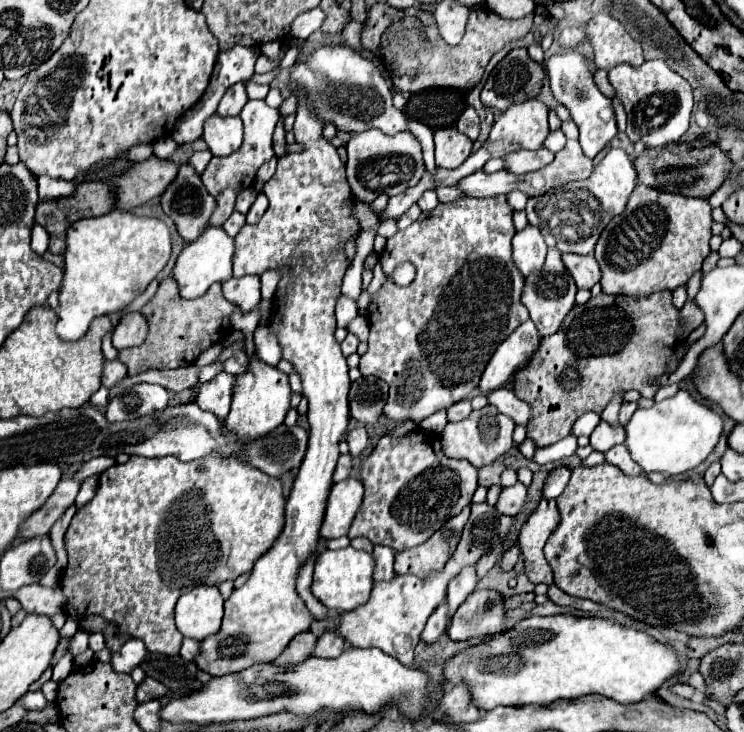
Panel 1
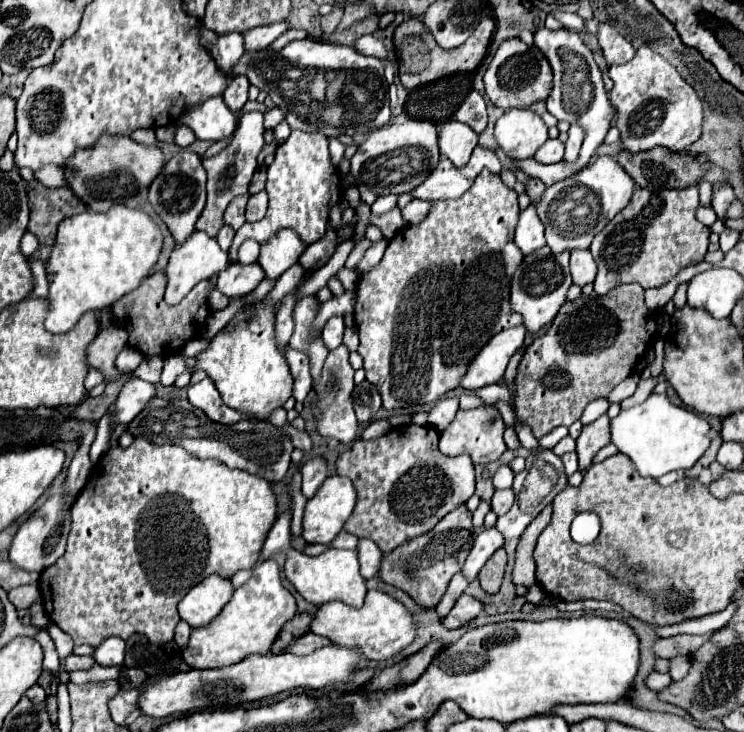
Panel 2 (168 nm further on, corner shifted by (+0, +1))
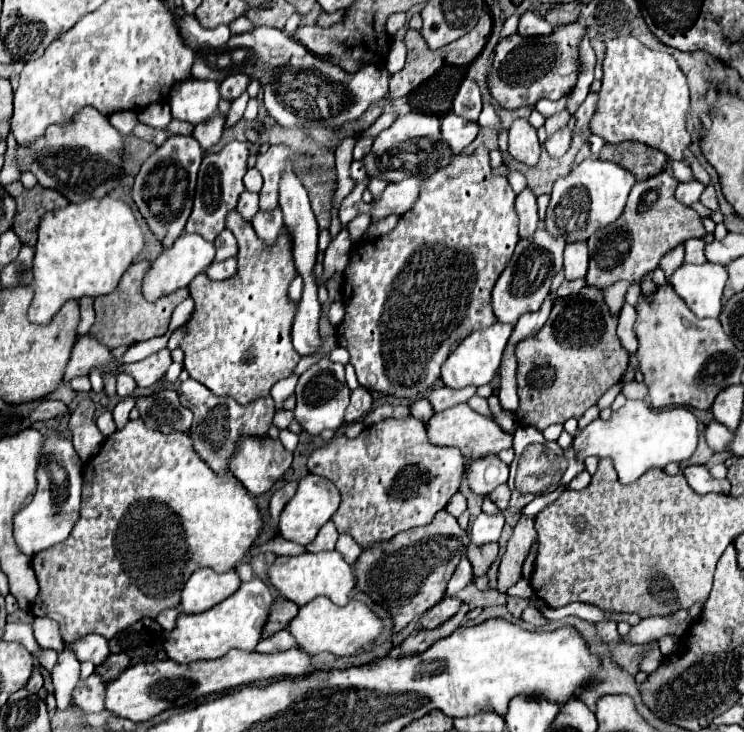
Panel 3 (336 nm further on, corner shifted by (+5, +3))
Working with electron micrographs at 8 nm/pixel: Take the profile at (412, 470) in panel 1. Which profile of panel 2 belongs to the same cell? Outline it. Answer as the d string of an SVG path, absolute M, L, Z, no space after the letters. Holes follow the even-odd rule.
M417 423L393 427L381 439L363 441L357 439L337 459L337 475L349 477L357 491L357 505L345 523L345 531L355 537L367 537L377 543L383 553L391 553L395 547L421 533L431 531L449 511L463 505L475 491L475 471L469 455L447 457L439 451L439 431L435 427L419 427Z

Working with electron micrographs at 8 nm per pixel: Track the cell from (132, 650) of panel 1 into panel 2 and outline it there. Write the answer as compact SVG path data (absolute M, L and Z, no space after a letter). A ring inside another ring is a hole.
M109 637L99 647L95 647L91 657L99 665L119 667L119 665L123 665L123 657L125 657L125 641L119 637Z

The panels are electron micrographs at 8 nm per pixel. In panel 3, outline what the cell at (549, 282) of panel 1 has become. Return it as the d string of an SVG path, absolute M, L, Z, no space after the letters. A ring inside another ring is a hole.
M538 229L538 233L530 241L518 241L514 257L510 265L502 271L498 277L494 289L492 289L492 305L494 313L500 323L516 325L516 321L530 311L538 311L544 303L544 299L550 293L550 283L556 271L562 271L562 253L564 253L566 241L552 239L544 229Z

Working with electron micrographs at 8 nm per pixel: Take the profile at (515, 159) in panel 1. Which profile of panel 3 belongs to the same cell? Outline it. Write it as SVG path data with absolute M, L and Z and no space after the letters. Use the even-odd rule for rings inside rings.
M568 127L552 133L546 141L544 141L544 149L548 151L550 157L562 157L568 147L570 147L570 141L572 141L572 131Z

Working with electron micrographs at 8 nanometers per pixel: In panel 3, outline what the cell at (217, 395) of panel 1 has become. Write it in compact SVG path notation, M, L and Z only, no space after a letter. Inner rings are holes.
M188 379L180 383L178 389L182 405L186 405L194 413L194 425L190 429L190 439L194 441L194 449L204 461L214 467L218 473L228 473L228 459L234 453L234 445L242 435L266 435L274 417L274 401L272 397L256 399L248 405L236 403L232 397L216 397L202 383Z

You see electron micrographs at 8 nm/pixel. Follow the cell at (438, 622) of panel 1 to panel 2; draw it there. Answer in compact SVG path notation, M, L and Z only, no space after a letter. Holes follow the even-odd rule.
M457 573L453 579L451 579L451 583L449 583L449 587L447 587L447 591L445 591L445 595L443 595L443 599L439 601L439 605L437 605L437 615L439 617L445 617L449 611L451 611L451 607L455 605L455 601L459 599L459 595L467 589L467 579L463 579L463 573Z

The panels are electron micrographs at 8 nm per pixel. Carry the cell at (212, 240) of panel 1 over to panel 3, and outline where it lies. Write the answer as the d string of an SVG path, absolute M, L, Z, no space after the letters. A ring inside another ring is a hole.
M182 233L182 235L174 241L174 245L172 245L170 249L166 249L166 251L152 263L150 273L146 275L146 281L144 281L144 287L142 287L144 297L146 297L148 301L156 301L158 297L170 295L170 293L174 293L174 291L180 289L180 287L188 287L190 281L192 281L198 273L206 271L206 267L208 267L208 265L212 263L212 259L214 259L214 253L216 253L214 243L208 243L206 239L202 239L202 237L196 235L196 233Z

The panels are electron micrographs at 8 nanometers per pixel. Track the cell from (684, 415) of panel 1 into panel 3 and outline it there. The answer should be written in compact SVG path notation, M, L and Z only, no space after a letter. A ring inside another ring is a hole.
M626 401L626 405L610 415L608 421L596 419L586 429L574 437L574 453L578 461L584 461L588 455L610 457L614 461L618 479L622 483L636 481L648 469L664 469L668 463L688 461L698 447L698 419L686 407L654 409L646 401Z

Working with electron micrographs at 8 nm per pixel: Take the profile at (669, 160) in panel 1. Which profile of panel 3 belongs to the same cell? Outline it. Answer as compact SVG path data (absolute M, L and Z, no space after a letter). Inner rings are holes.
M642 143L604 145L604 149L600 151L600 159L630 169L636 181L644 181L648 177L654 177L656 173L662 173L668 163L668 157L662 151L646 147Z

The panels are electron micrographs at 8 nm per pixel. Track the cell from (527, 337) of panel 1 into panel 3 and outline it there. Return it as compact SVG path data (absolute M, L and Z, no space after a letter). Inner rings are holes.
M494 323L492 327L486 327L482 331L474 331L472 335L468 335L458 345L458 349L450 353L450 357L446 359L446 365L442 365L442 381L452 389L462 389L468 385L474 385L474 387L488 385L498 373L500 359L510 335L512 335L512 327L506 323Z

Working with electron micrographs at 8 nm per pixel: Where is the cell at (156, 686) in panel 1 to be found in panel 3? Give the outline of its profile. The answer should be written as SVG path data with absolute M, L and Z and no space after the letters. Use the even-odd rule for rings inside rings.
M110 655L110 659L104 665L96 667L96 673L104 679L104 681L112 681L116 677L120 677L120 673L130 665L130 659L126 655Z

